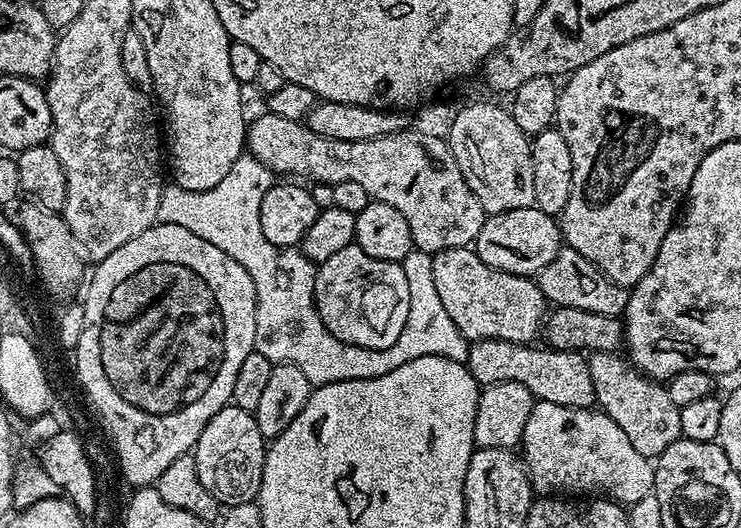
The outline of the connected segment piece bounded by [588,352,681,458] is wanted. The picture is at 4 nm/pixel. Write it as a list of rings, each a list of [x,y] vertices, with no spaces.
[[[594,352],[588,356],[590,378],[594,378],[594,394],[599,411],[604,412],[630,438],[638,454],[655,458],[675,440],[681,439],[680,408],[674,406],[667,387],[659,380],[639,372],[623,355],[616,352]]]

